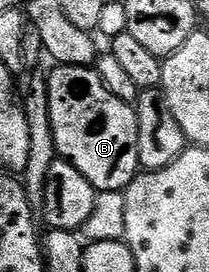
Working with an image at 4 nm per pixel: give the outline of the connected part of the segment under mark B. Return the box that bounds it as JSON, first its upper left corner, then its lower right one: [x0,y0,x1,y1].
[47,65,140,192]

